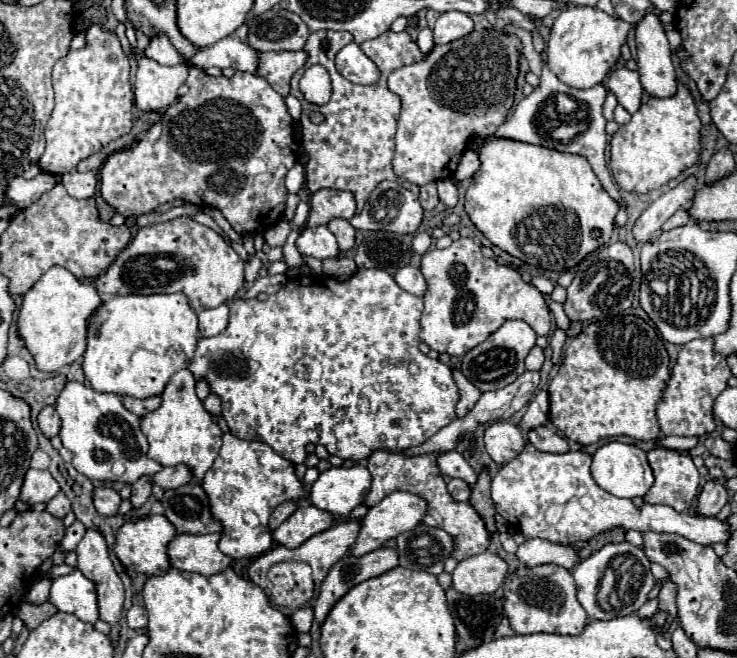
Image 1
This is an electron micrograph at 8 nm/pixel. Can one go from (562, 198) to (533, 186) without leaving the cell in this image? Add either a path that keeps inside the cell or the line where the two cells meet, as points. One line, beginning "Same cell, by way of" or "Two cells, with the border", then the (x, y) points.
Same cell, by way of (545, 196)

